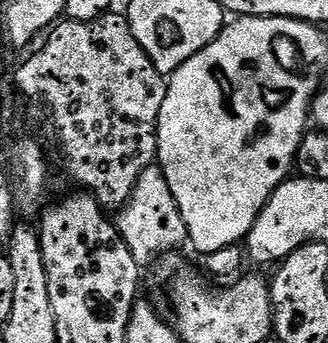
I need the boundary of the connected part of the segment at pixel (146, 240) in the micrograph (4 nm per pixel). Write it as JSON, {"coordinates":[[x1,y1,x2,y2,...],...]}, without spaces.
{"coordinates":[[154,163,142,171,134,191,128,202,114,217,116,230,122,235,126,247,130,247,130,255,141,267,148,267,151,261,159,259,163,253,176,249,188,241,186,223,182,223,182,211,178,211,178,203,174,203,174,195,170,195,170,183,166,183,166,175]]}

